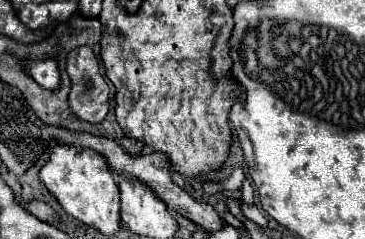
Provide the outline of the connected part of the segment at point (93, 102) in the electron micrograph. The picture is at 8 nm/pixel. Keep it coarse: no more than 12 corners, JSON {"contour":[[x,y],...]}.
{"contour":[[92,48],[72,50],[72,112],[102,122],[108,84]]}

